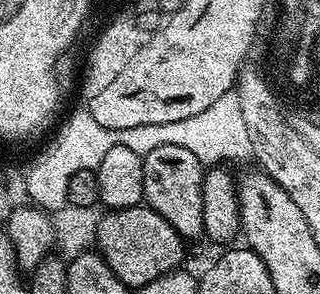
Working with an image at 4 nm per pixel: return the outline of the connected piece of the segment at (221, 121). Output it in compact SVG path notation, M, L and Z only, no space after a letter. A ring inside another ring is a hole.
M233 88L209 104L204 111L197 112L196 116L169 121L168 124L145 124L121 129L102 128L93 118L90 109L83 106L78 109L66 120L48 146L37 152L39 162L29 176L29 190L33 194L31 202L48 212L63 209L67 205L69 178L72 174L97 170L106 152L117 146L130 148L138 155L145 156L164 144L180 145L181 148L188 149L207 168L229 160L252 163L255 159L253 140L245 128L240 96Z

